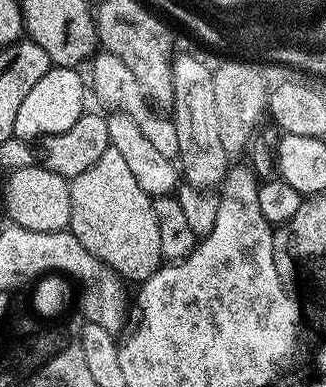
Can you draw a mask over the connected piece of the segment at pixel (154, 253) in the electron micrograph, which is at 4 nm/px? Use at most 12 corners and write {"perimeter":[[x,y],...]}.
{"perimeter":[[109,146],[70,180],[69,229],[124,280],[165,262],[152,196]]}

